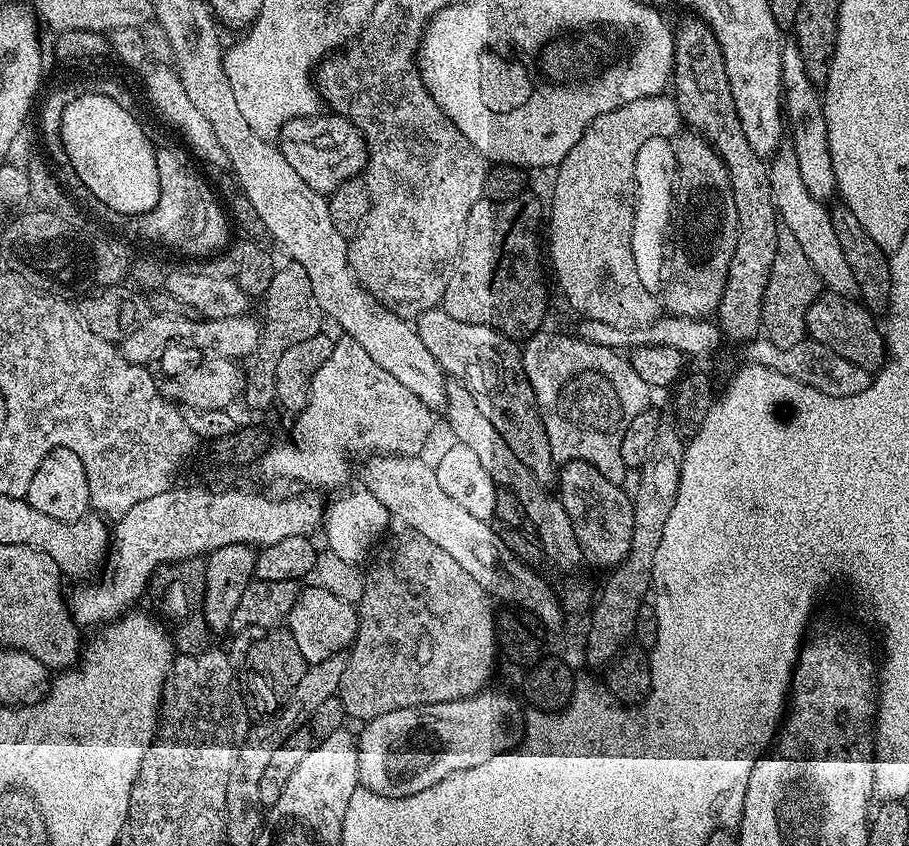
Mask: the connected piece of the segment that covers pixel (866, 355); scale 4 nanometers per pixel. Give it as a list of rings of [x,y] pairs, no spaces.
[[[821,291],[820,297],[806,310],[806,332],[813,340],[826,346],[834,354],[862,366],[876,370],[886,359],[886,340],[882,328],[876,325],[877,317],[869,312],[859,299],[850,296],[839,296],[833,292]]]

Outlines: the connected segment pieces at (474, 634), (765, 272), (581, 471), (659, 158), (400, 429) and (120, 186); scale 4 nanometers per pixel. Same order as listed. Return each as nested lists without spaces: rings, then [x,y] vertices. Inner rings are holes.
[[[411,530],[391,536],[375,549],[372,565],[364,572],[364,593],[356,613],[358,630],[338,693],[345,717],[359,722],[390,714],[390,710],[477,696],[491,685],[496,656],[498,660],[498,620],[492,617],[494,604],[488,592],[430,538]]]
[[[688,14],[680,25],[675,25],[674,35],[676,63],[670,69],[670,76],[674,88],[676,84],[676,105],[683,123],[709,140],[722,162],[726,162],[730,186],[734,190],[734,206],[738,206],[738,242],[734,246],[734,258],[730,258],[726,290],[718,309],[718,323],[727,339],[729,336],[732,340],[748,342],[761,331],[762,298],[766,294],[766,282],[770,282],[770,266],[774,266],[776,239],[781,231],[776,203],[772,201],[769,165],[765,157],[754,154],[742,131],[738,110],[734,110],[734,94],[730,94],[730,80],[726,78],[722,46],[712,27],[699,16]]]
[[[584,460],[567,461],[558,472],[558,495],[566,514],[570,514],[570,526],[574,526],[574,538],[578,538],[581,553],[605,570],[614,569],[630,552],[634,531],[633,497],[624,490]]]
[[[655,136],[646,142],[636,166],[636,209],[630,234],[630,250],[634,254],[634,270],[638,270],[638,282],[646,290],[656,294],[666,283],[666,241],[670,236],[670,225],[674,211],[674,185],[676,182],[676,149],[673,141],[666,136]]]
[[[341,335],[339,339],[332,345],[330,358],[318,366],[310,382],[306,406],[295,417],[292,440],[296,444],[269,447],[264,459],[259,461],[258,468],[276,480],[293,480],[296,484],[305,484],[308,490],[336,488],[348,480],[347,452],[418,456],[425,451],[424,443],[432,432],[433,409],[427,408],[410,390],[406,390],[406,386],[402,386],[402,382],[398,382],[398,378],[378,366],[378,362],[374,362],[374,358],[370,358],[354,338]]]
[[[88,90],[82,100],[75,95],[68,100],[68,105],[62,111],[61,122],[62,146],[79,182],[84,184],[90,196],[104,204],[109,213],[117,212],[121,218],[141,216],[143,212],[154,210],[158,202],[158,148],[152,145],[151,138],[144,133],[143,126],[136,121],[135,114],[129,108],[114,98]]]

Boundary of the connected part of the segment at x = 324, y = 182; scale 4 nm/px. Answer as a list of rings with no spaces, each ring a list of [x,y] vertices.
[[[335,114],[299,116],[280,127],[278,147],[310,190],[331,194],[342,182],[357,179],[368,164],[368,143],[354,122]]]

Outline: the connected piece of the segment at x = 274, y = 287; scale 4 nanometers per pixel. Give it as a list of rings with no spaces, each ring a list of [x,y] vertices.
[[[295,262],[281,263],[274,274],[274,282],[270,282],[270,290],[262,297],[264,316],[260,329],[260,341],[251,356],[246,360],[246,375],[242,389],[242,400],[248,408],[268,408],[276,404],[276,387],[278,386],[278,362],[290,346],[297,342],[306,342],[306,338],[321,335],[323,324],[326,324],[324,311],[314,298],[314,290],[310,290],[310,278],[306,278],[306,270]]]

